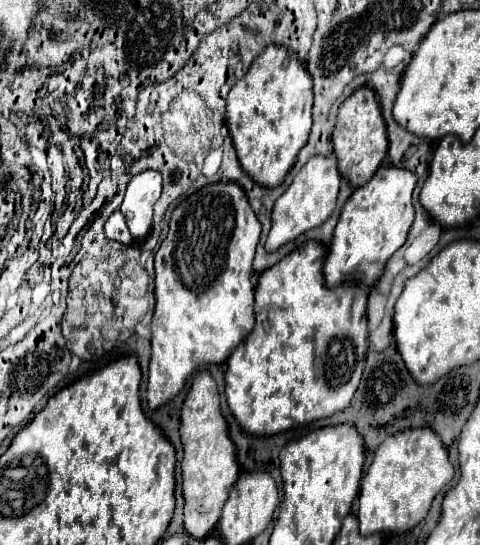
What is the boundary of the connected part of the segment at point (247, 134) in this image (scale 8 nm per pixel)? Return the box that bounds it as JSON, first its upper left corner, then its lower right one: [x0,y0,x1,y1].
[227,45,313,187]

